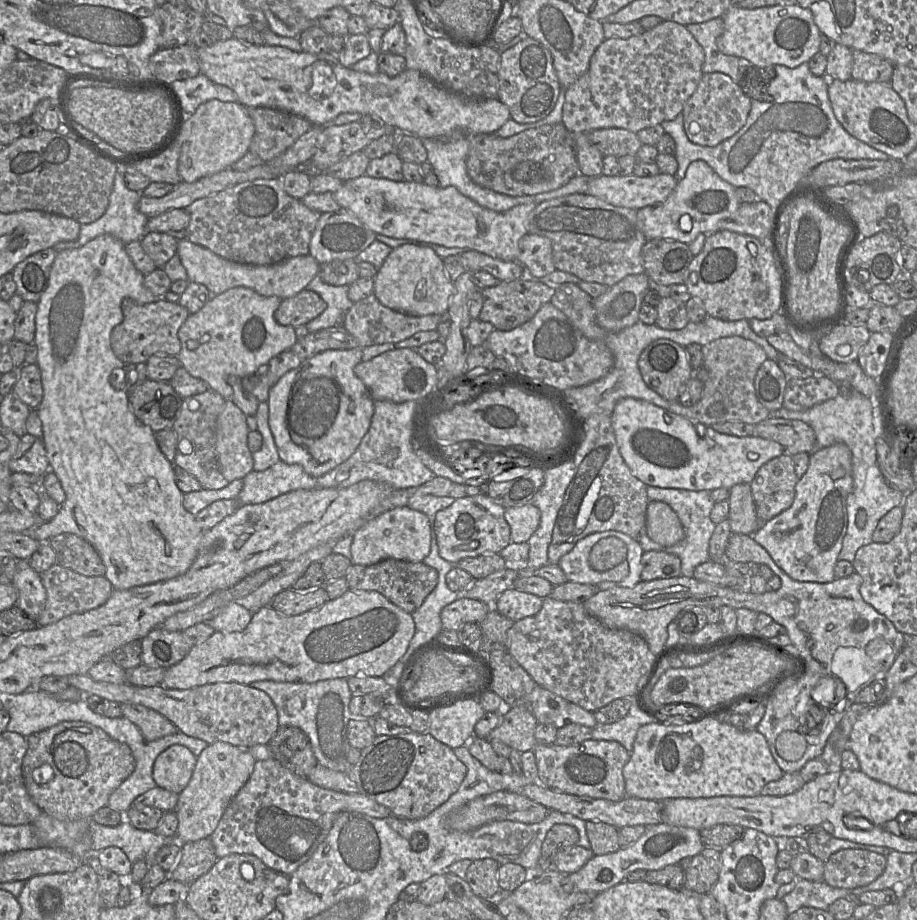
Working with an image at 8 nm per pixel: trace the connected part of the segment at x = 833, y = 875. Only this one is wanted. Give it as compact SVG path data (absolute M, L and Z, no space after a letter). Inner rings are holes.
M843 849L832 854L824 866L824 882L835 888L854 889L877 879L885 870L885 856L864 849Z

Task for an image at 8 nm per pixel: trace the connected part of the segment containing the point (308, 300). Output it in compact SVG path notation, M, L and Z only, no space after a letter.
M305 288L292 297L282 299L274 317L279 324L296 328L306 325L326 308L326 302L318 293Z

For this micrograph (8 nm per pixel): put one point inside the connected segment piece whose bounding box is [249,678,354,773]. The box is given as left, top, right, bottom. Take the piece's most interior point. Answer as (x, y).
(321, 710)

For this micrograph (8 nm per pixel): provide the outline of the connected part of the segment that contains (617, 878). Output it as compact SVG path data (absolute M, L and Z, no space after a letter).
M663 822L646 827L646 832L635 843L613 853L594 855L579 871L565 876L562 881L564 891L597 894L623 882L635 870L660 870L683 858L692 858L704 849L700 831L694 828L672 826Z

